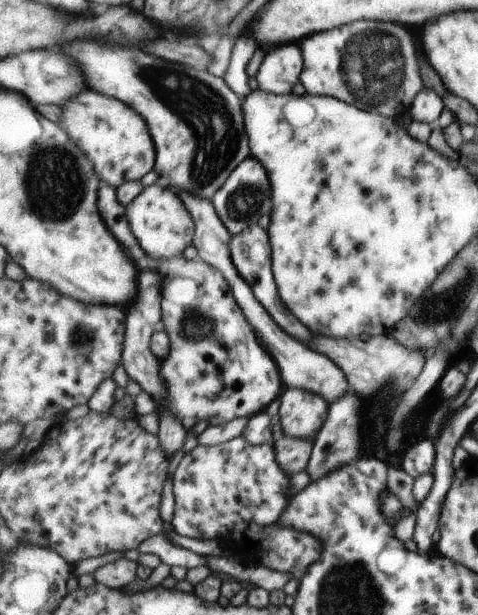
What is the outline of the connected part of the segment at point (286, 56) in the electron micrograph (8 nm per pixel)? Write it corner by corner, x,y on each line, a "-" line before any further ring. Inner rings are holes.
297,43
280,45
264,56
256,74
258,88
275,95
285,95
301,82
305,67
303,50

